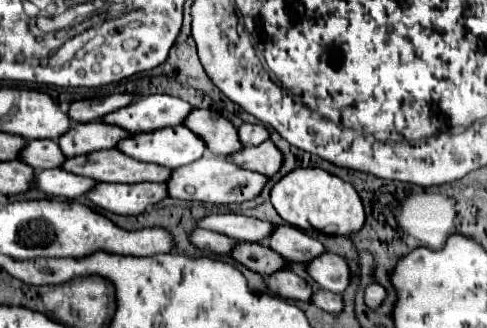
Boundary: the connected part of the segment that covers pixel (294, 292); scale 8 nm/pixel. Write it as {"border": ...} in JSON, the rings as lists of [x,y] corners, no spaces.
{"border":[[[280,270],[280,272],[274,272],[272,276],[264,276],[264,282],[270,292],[274,292],[282,298],[308,302],[310,294],[312,294],[312,288],[300,276],[292,274],[290,270]]]}

